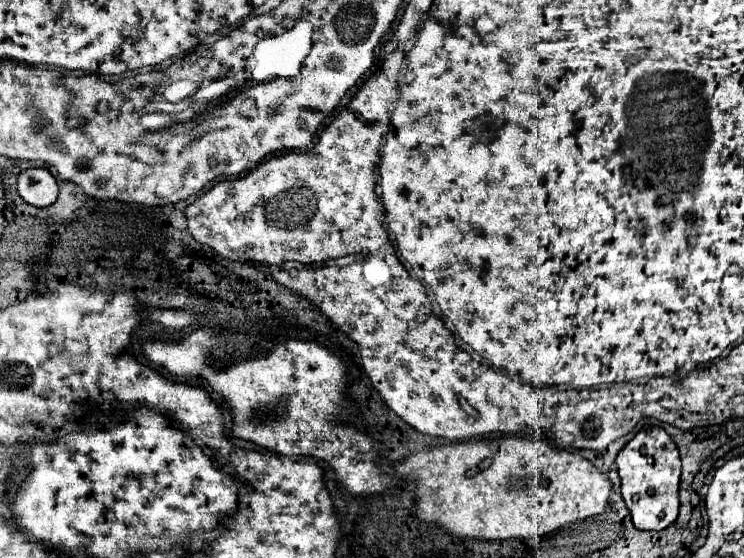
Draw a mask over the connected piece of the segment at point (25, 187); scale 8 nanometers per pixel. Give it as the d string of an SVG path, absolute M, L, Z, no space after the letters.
M46 168L26 170L18 176L18 192L20 196L38 208L50 206L58 198L58 184L56 178Z

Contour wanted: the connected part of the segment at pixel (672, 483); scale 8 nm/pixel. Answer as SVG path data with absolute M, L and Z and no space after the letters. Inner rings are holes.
M658 426L640 430L618 454L616 458L620 480L622 480L622 498L632 514L632 522L638 530L664 530L678 516L678 486L680 486L680 456L672 438Z

